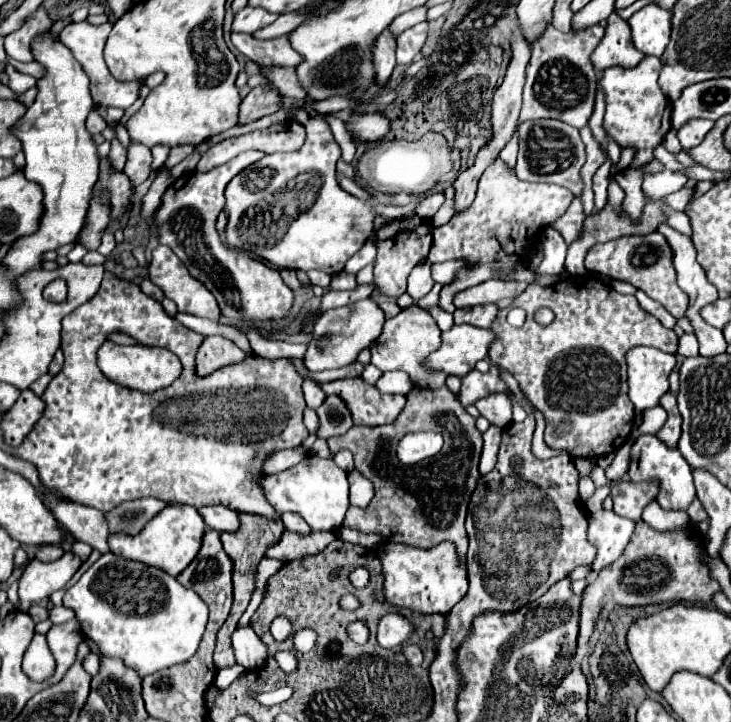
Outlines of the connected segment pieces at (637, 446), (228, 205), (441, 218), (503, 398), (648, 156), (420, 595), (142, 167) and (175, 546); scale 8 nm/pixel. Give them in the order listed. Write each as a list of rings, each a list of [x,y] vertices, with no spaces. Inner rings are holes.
[[[641,435],[631,447],[629,479],[631,481],[645,481],[651,477],[657,477],[661,481],[661,491],[657,495],[657,503],[663,509],[686,511],[689,503],[695,499],[695,485],[693,485],[691,467],[687,465],[683,455],[679,455],[677,449],[667,449],[655,435]]]
[[[309,117],[303,125],[307,141],[299,151],[265,155],[257,165],[235,175],[227,185],[223,207],[227,213],[225,243],[279,269],[319,269],[335,275],[343,271],[347,259],[351,259],[373,233],[375,215],[401,219],[411,213],[419,201],[413,201],[409,207],[369,207],[365,201],[349,195],[337,183],[335,165],[341,157],[341,149],[329,123],[321,117]]]
[[[454,198],[446,199],[437,213],[431,218],[435,228],[447,223],[454,214]]]
[[[493,393],[483,397],[483,403],[479,403],[481,415],[497,427],[505,427],[511,423],[511,401],[504,393]]]
[[[645,57],[637,67],[609,67],[601,77],[601,87],[605,93],[605,121],[603,127],[607,137],[615,139],[621,149],[631,147],[635,151],[629,169],[643,169],[655,159],[653,149],[663,143],[663,137],[671,129],[671,101],[663,95],[657,77],[661,71],[661,61],[657,57]]]
[[[385,543],[379,551],[383,563],[383,597],[389,605],[417,613],[433,609],[451,609],[459,603],[469,587],[465,559],[459,557],[453,543],[439,543],[431,549],[419,549],[402,543]]]
[[[131,143],[129,151],[127,151],[127,163],[125,163],[123,173],[131,179],[133,185],[139,185],[149,177],[149,173],[151,173],[149,165],[151,165],[149,147],[143,147],[139,143]]]
[[[167,505],[139,535],[109,535],[109,549],[125,559],[147,563],[151,567],[161,567],[169,575],[179,575],[201,547],[201,537],[205,523],[195,507],[191,505]]]

